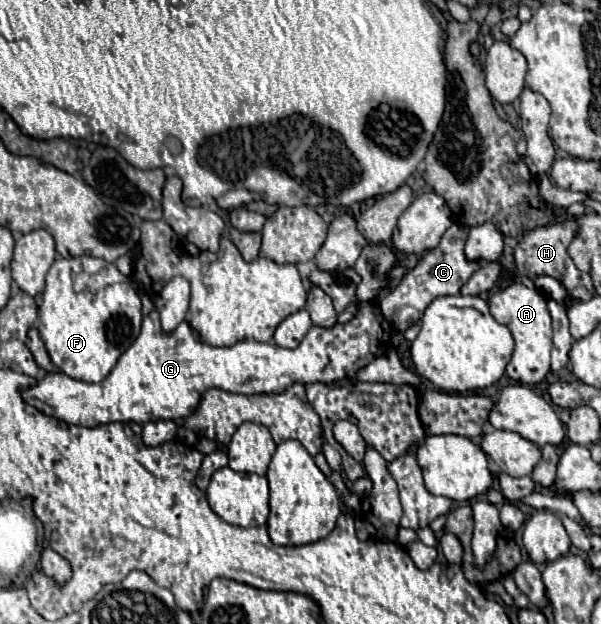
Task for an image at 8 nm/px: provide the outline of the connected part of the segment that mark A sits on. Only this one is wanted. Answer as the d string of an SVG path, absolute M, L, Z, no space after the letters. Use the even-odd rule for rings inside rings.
M515 282L513 286L507 286L505 290L493 292L489 298L489 308L493 318L499 324L505 324L513 338L515 338L515 350L507 364L507 376L515 382L523 384L539 384L549 372L551 366L551 348L553 348L553 328L551 328L551 316L547 310L547 300L541 292L535 288L525 286L523 282Z

